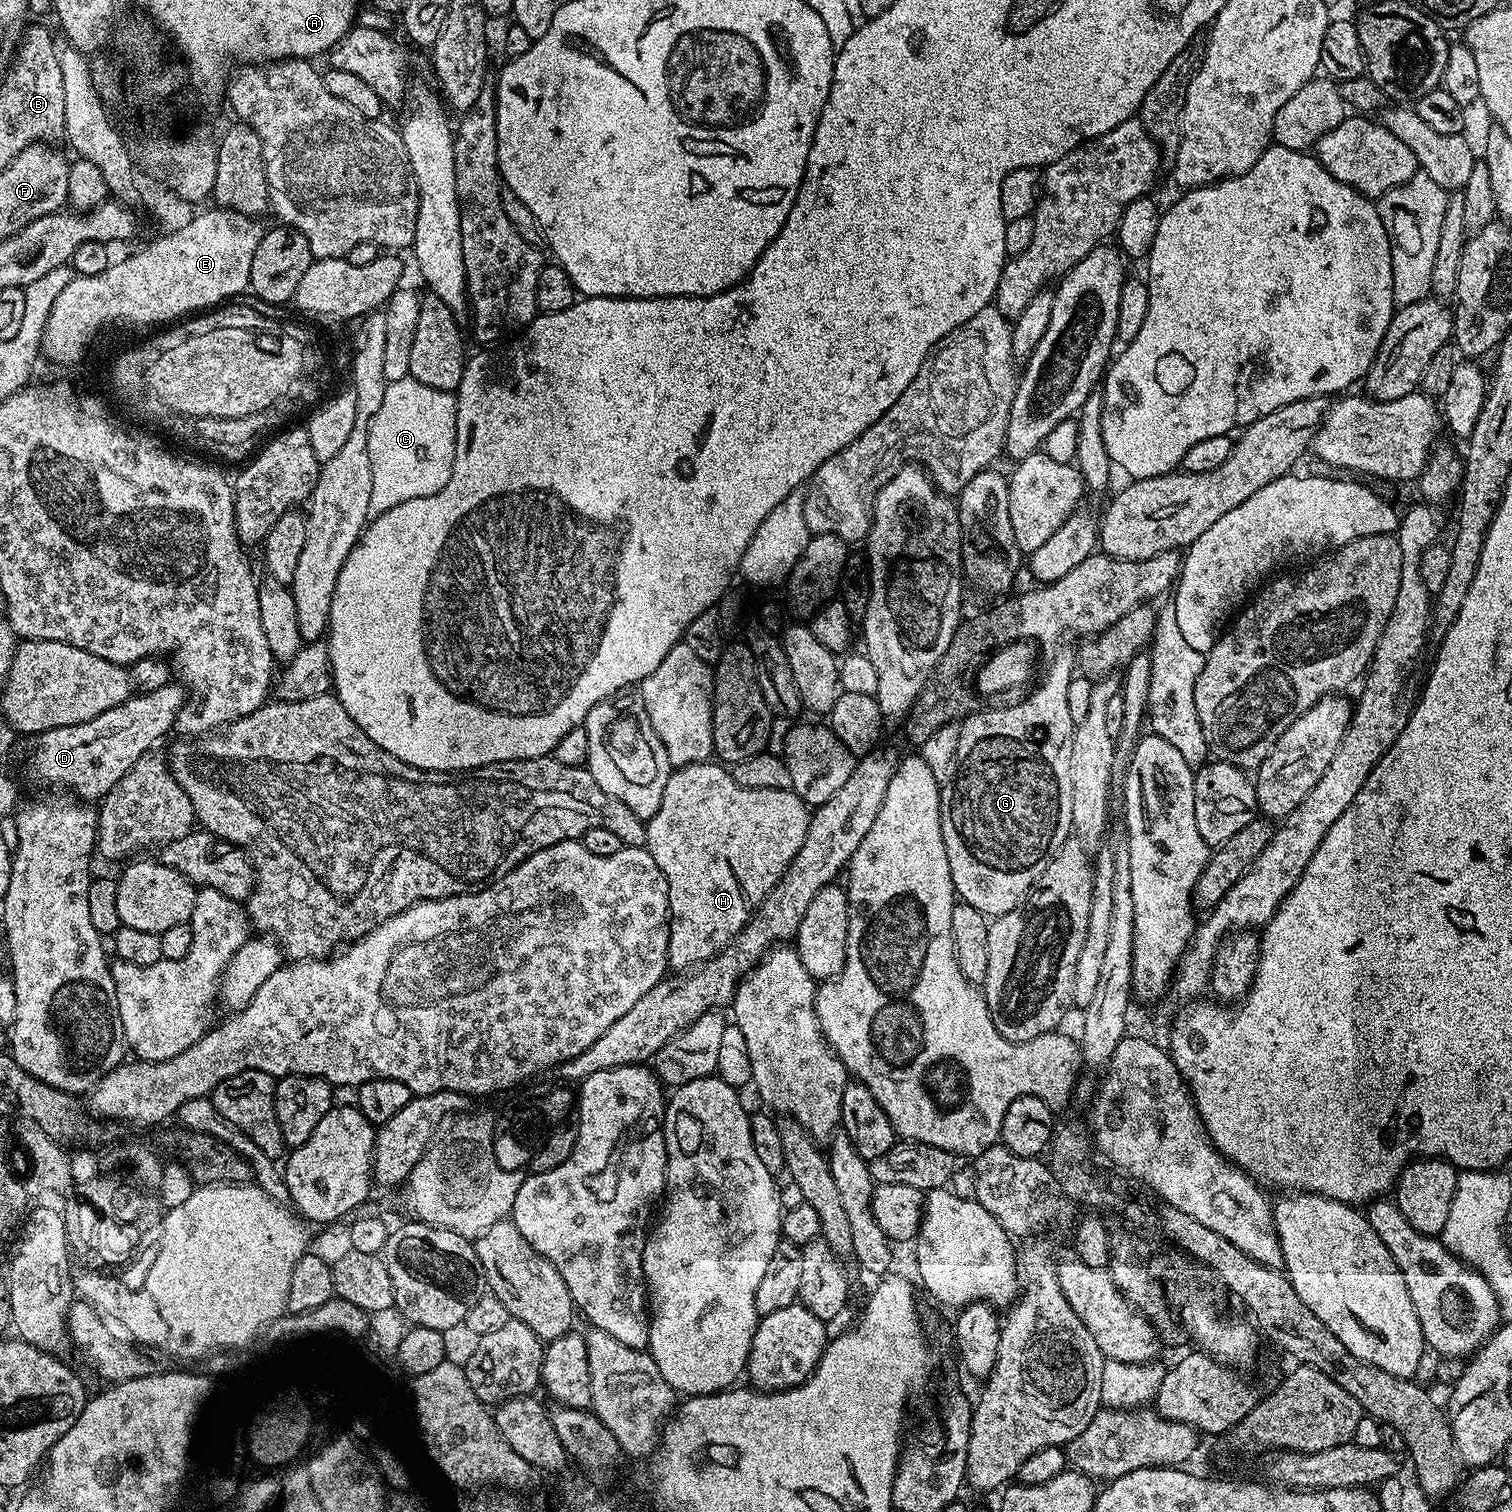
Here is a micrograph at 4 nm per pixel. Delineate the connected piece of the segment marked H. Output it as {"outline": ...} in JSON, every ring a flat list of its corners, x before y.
{"outline":[[705,762,687,764,668,775,662,806,646,823,647,850,658,862,668,887,668,967,673,973,684,974,713,960,752,921,752,915,798,854,808,833,810,808,786,788,740,788,723,763]]}

